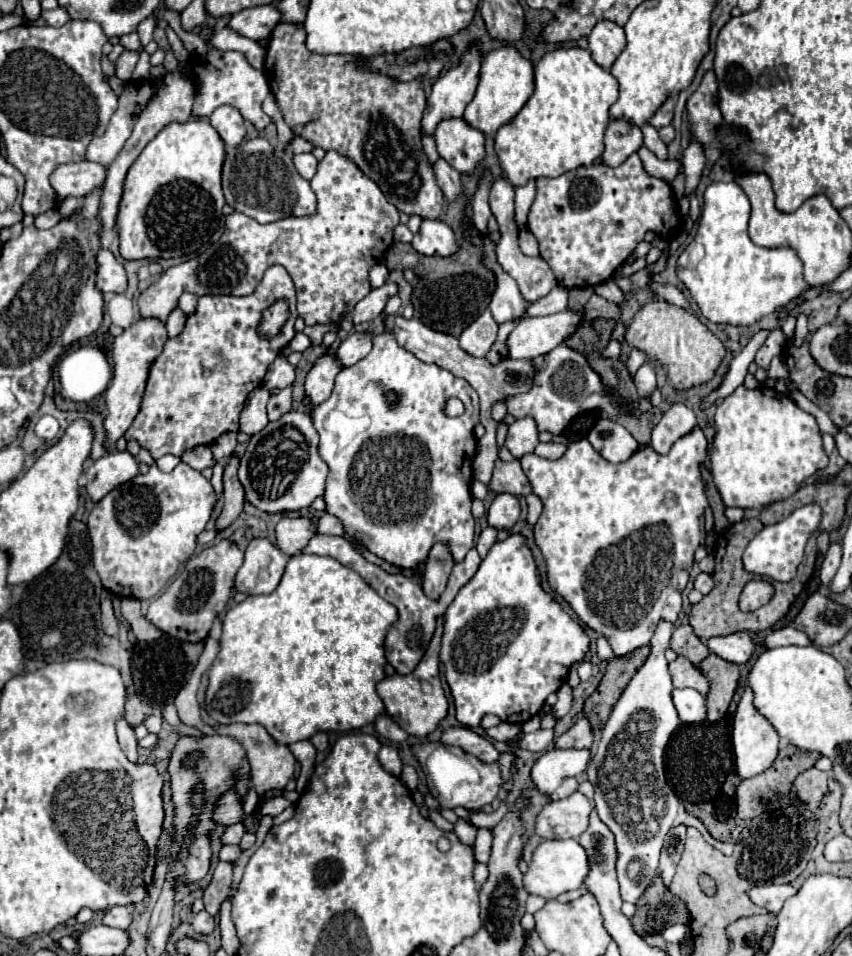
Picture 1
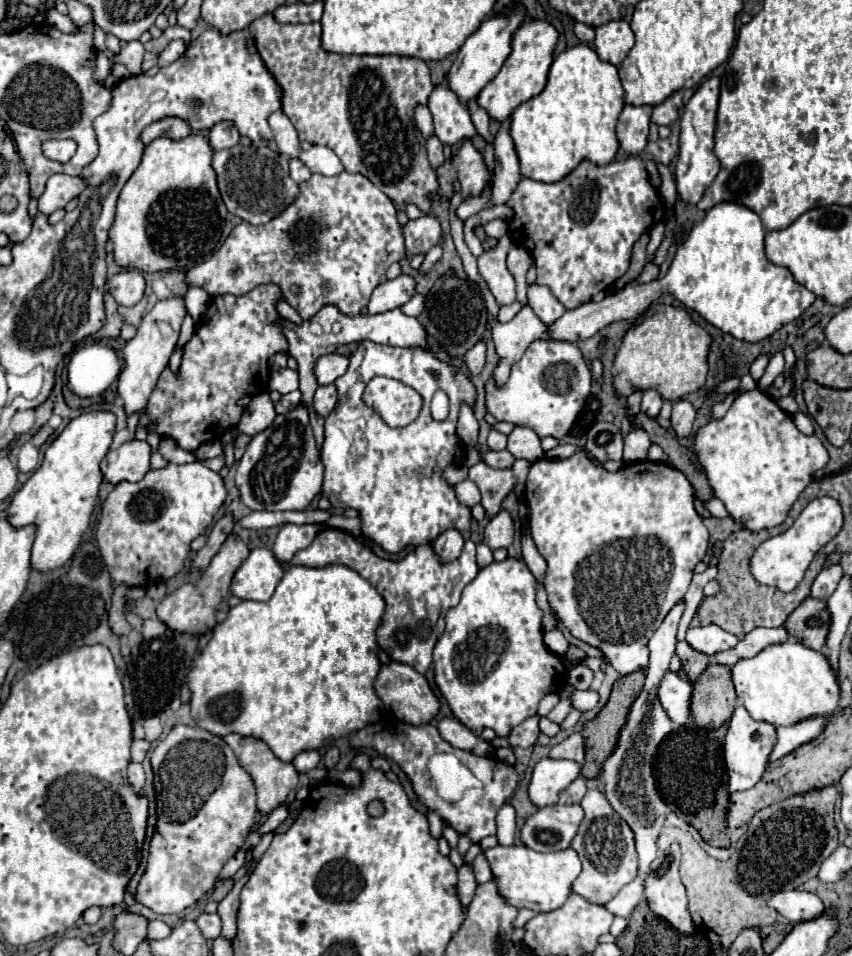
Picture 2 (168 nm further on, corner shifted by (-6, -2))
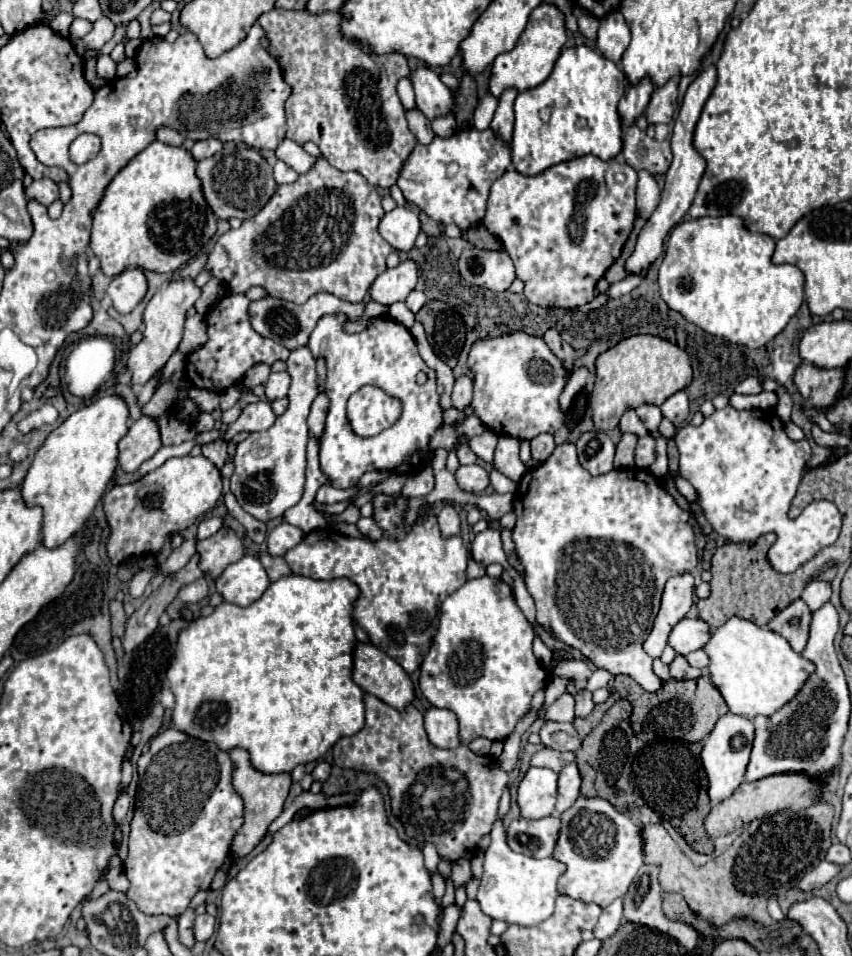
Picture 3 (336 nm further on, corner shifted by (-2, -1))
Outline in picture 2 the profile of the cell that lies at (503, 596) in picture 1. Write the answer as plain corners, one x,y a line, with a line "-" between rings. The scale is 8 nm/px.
507,556
503,562
491,562
489,566
481,568
479,574
477,574
477,578
465,586
465,590
463,590
463,594
461,594
461,602
459,602
455,608
451,608
451,610
447,612
447,616
445,616
447,628
445,628
443,636
439,638
435,650
433,650
435,682
437,682
439,690
443,692
443,696
447,698
447,702
449,702
449,706
451,706
455,718
457,718
461,724
465,724
467,728
471,728
475,734
481,734
485,728
493,728
493,730
497,732
497,736
505,738
513,726
517,726
517,724
521,724
523,720
527,720
527,718
531,718
531,716
537,714
539,700
541,700
545,694
549,694
549,692
561,692
561,690
565,688
565,684
567,684
565,660
563,660
561,656
553,654
553,652
545,646
545,642
543,642
543,634
545,634
545,630
543,630
543,610
537,606
535,596
537,596
537,580
535,580
535,576
531,574
531,570
527,568
527,564
525,564
521,558
509,558
509,556

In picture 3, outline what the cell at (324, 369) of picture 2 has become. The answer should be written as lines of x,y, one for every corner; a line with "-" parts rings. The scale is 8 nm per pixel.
307,347
293,349
287,363
287,373
291,377
291,387
289,387
289,407
283,415
277,417
275,425
267,431
259,433
249,433
245,441
237,445
235,453
235,473
231,477
231,493
237,497
239,505
243,511
247,511
251,517
259,521
269,521
275,517
281,517
289,507
297,505
301,495
303,495
303,485
305,485
305,447
307,447
307,415
313,399
317,397
317,373
315,373
315,357

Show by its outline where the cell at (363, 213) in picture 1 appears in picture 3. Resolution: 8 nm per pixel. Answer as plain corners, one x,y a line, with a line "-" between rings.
319,159
313,169
299,175
291,185
279,185
269,203
251,219
245,219
239,229
229,229
213,245
207,269
213,277
225,281
231,293
245,293
249,287
259,285
271,297
305,303
315,293
333,293
349,303
361,303
371,283
387,269
385,259
393,247
379,235
377,225
383,217
381,197
375,187
365,183
359,173
345,173
329,165
327,159

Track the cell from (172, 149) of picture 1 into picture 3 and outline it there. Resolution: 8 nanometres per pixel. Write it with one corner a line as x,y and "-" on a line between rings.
153,141
113,177
113,181
105,189
105,195
101,197
101,203
93,209
89,241
93,255
97,255
101,261
103,275
115,277
127,267
171,273
201,253
203,245
207,245
207,241
217,231
217,217
203,197
201,181
195,175
195,167
197,161
183,147
171,147
161,141

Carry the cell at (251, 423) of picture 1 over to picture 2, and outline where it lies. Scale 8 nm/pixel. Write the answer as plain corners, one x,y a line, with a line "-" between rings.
263,392
263,394
257,394
251,398
251,402
247,404
247,408
237,424
237,430
241,434
255,436
255,434
263,432
267,426
271,426
273,420
275,420
273,402
269,398
269,392

